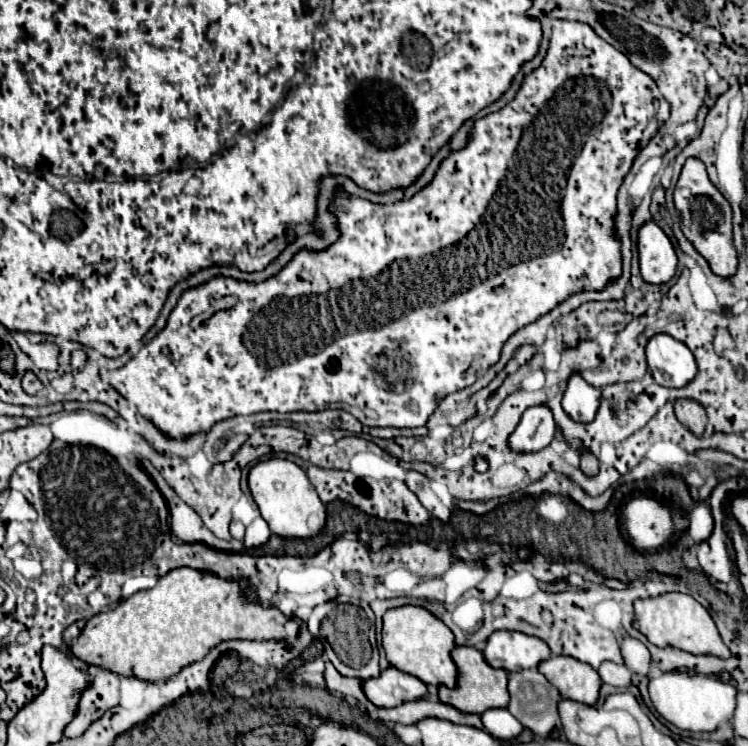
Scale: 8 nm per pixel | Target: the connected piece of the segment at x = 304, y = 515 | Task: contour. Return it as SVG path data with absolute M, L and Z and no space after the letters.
M287 459L261 461L249 473L249 489L259 505L261 517L275 535L285 539L311 539L325 527L325 505L299 465Z

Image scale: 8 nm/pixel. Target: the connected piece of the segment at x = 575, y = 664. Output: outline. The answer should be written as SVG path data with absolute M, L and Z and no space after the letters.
M553 655L539 665L539 671L559 689L563 699L573 699L585 705L597 703L601 679L591 665L575 657Z

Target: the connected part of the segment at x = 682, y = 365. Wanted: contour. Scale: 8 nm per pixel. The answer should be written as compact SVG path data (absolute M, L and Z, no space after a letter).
M655 335L649 339L647 363L655 383L663 387L685 387L697 375L697 363L685 343L669 335Z

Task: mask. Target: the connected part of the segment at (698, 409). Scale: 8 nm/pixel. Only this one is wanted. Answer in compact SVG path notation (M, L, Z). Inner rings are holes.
M677 399L675 401L675 415L681 425L685 425L695 437L703 437L707 415L705 409L697 401L687 401L687 399Z

